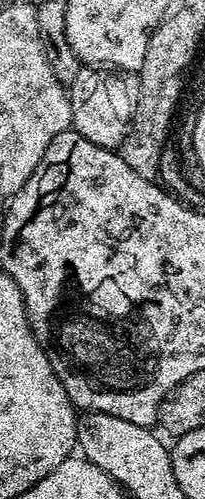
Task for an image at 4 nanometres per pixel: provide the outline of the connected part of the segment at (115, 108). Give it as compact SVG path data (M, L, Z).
M81 66L77 78L69 86L71 128L81 138L89 138L93 146L118 149L128 134L133 120L133 92L127 89L124 77L106 66Z

